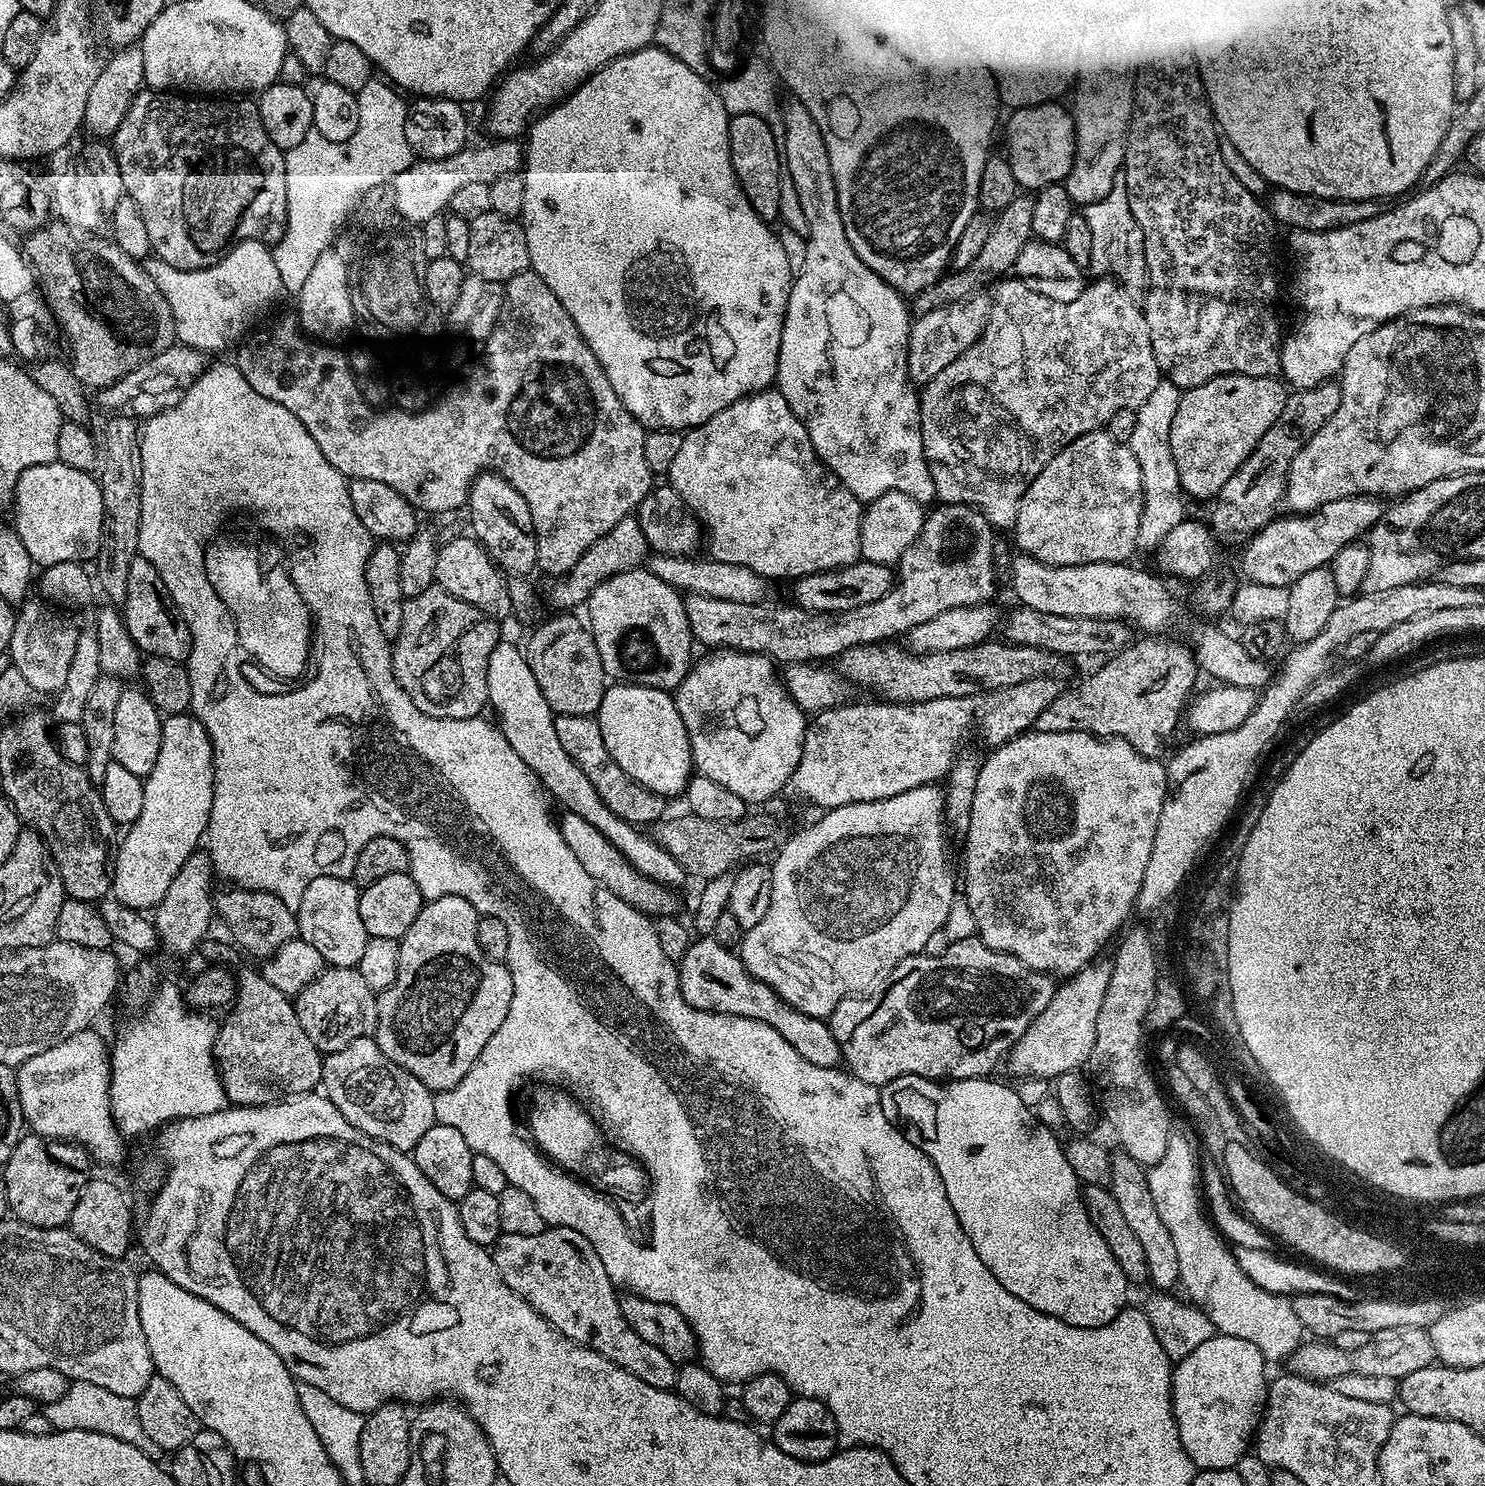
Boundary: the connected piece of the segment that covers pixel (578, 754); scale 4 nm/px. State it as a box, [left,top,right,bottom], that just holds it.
[554,715,665,826]

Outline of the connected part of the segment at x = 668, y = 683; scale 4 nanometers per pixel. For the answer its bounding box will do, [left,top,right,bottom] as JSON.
[586,567,694,690]

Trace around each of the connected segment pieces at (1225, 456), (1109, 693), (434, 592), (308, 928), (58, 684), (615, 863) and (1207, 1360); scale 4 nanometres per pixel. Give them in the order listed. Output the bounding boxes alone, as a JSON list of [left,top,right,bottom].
[[1169,376,1289,500],[1034,638,1198,758],[392,586,501,720],[294,876,369,968],[7,599,78,693],[558,811,677,917],[1172,1334,1266,1469]]

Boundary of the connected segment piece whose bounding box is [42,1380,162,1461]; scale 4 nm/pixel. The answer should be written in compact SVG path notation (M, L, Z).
M73 1380L69 1383L66 1394L62 1394L58 1402L43 1405L42 1411L46 1418L50 1418L53 1429L57 1432L86 1430L106 1434L110 1438L130 1442L152 1460L161 1459L162 1450L148 1437L146 1430L142 1430L142 1422L138 1418L138 1406L131 1396L110 1394L110 1390L102 1390L102 1386L94 1386L85 1380Z

